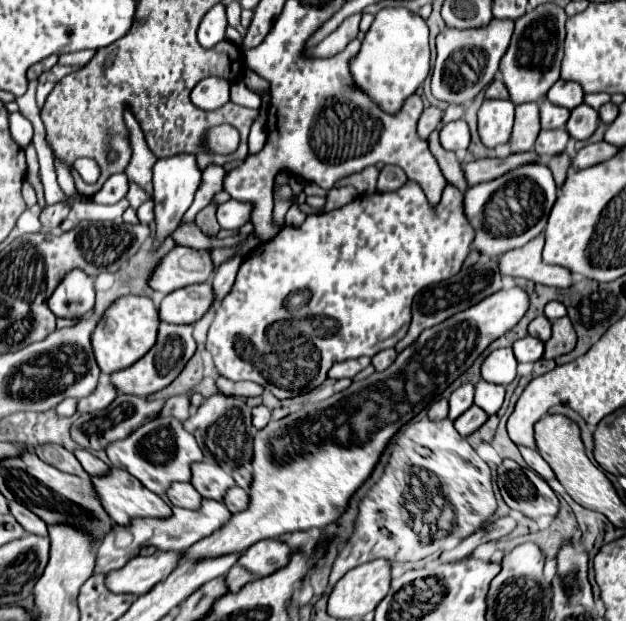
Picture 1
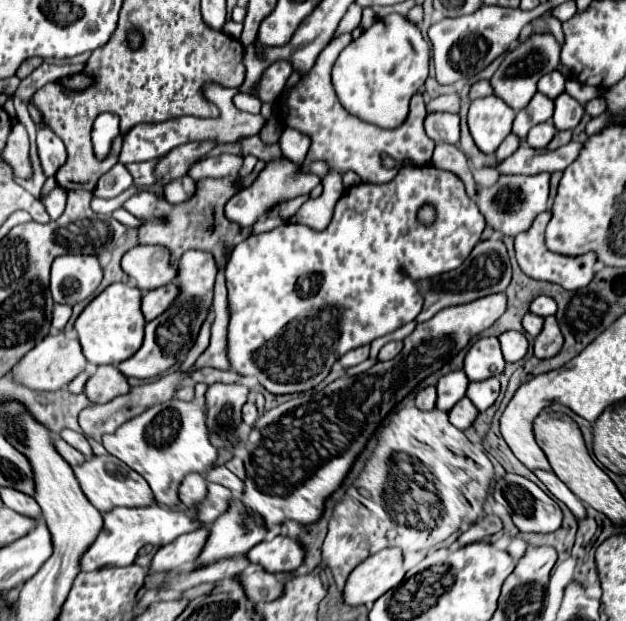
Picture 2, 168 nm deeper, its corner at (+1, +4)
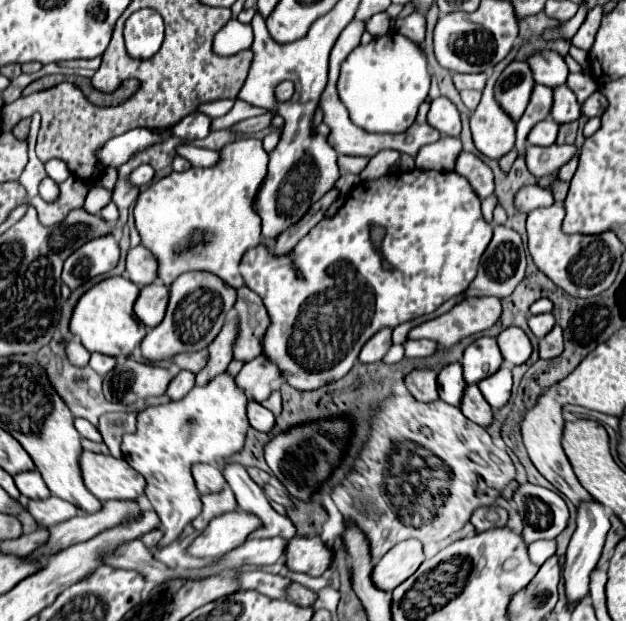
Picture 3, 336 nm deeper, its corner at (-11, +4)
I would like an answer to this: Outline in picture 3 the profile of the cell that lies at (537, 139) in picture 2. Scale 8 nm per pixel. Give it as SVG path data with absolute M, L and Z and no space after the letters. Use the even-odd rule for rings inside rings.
M544 118L528 134L528 144L550 146L556 142L556 136L558 136L558 124L552 122L552 118Z

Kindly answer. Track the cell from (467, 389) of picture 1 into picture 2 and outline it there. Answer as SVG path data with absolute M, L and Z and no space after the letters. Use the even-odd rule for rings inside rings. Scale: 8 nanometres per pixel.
M462 370L458 372L450 372L446 376L442 376L438 380L438 402L436 408L440 408L442 412L450 412L452 406L462 400L466 396L466 388L468 388L470 380L466 378L466 374Z

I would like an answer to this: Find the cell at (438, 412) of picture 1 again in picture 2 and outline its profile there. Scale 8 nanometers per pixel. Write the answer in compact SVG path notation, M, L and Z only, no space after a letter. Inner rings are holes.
M424 388L416 396L416 406L420 410L434 410L436 408L436 388Z

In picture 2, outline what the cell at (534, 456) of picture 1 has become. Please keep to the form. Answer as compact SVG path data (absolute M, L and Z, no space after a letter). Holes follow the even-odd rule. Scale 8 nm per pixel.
M536 468L534 472L536 472L536 476L544 482L544 486L546 486L558 500L562 500L562 502L572 510L572 514L574 514L576 518L584 518L584 516L586 516L586 510L584 510L580 498L576 498L576 496L568 490L568 486L566 486L554 472L548 472L548 470L542 470L542 468Z

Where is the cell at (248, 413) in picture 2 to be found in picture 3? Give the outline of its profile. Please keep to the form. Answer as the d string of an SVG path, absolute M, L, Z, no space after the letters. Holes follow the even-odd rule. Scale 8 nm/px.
M258 402L248 404L248 420L250 420L250 426L260 430L260 432L270 432L274 428L274 424L276 424L274 414L268 408L264 408L262 404L258 404Z

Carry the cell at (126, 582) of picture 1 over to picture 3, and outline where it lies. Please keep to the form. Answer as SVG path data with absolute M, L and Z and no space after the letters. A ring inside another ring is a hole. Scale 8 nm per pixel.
M234 510L214 518L208 528L190 544L188 552L198 558L218 558L242 546L262 526L256 514Z

